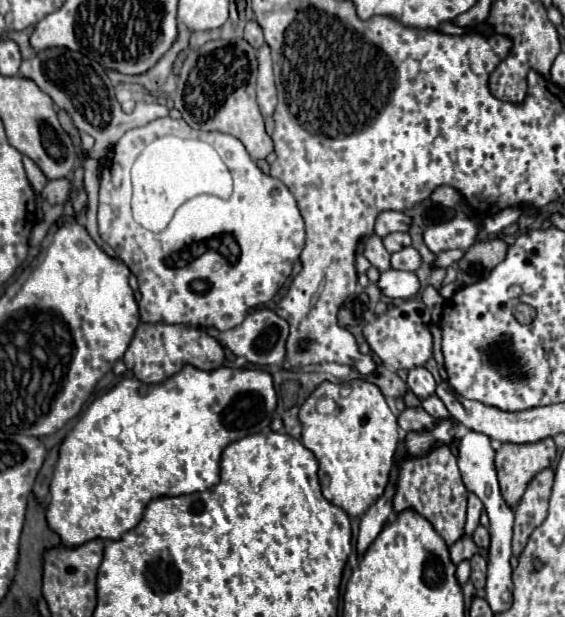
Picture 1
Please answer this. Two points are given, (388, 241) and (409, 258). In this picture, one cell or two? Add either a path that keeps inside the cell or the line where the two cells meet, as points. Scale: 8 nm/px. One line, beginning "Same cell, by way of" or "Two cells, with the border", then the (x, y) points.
Two cells, with the border (392, 255), (395, 252), (399, 252), (399, 250), (405, 249), (406, 247), (412, 245)

